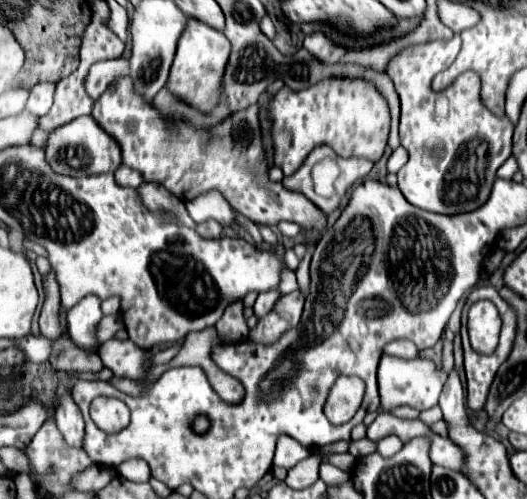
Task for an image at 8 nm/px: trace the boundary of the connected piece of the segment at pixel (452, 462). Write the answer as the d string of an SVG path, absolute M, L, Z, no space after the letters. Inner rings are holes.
M433 433L433 445L431 445L431 459L435 465L443 465L443 467L449 467L449 469L455 469L459 471L461 465L463 465L463 459L465 455L461 453L459 447L453 445L453 441L449 439L443 439L439 435Z

